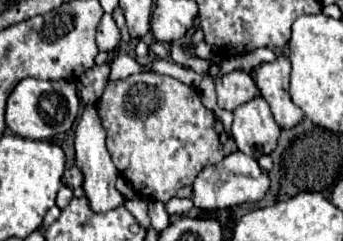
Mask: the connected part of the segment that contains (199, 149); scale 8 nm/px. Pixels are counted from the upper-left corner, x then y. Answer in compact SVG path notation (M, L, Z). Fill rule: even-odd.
M154 71L108 81L98 113L116 169L144 199L170 201L180 187L192 185L204 167L216 165L230 149L236 149L232 139L222 147L214 131L218 117L202 105L194 87Z

